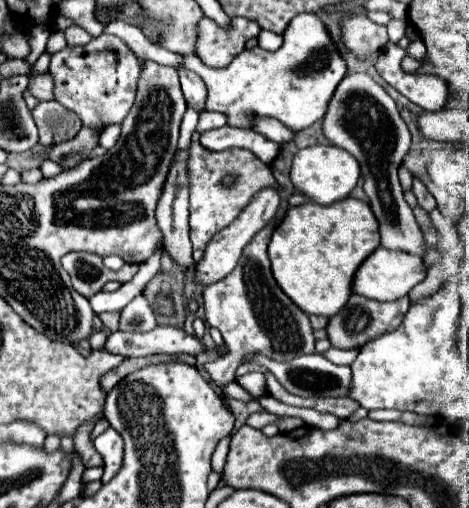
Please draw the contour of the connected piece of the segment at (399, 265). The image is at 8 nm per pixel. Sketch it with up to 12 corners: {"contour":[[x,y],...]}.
{"contour":[[376,248],[354,292],[398,300],[426,278],[420,256]]}

